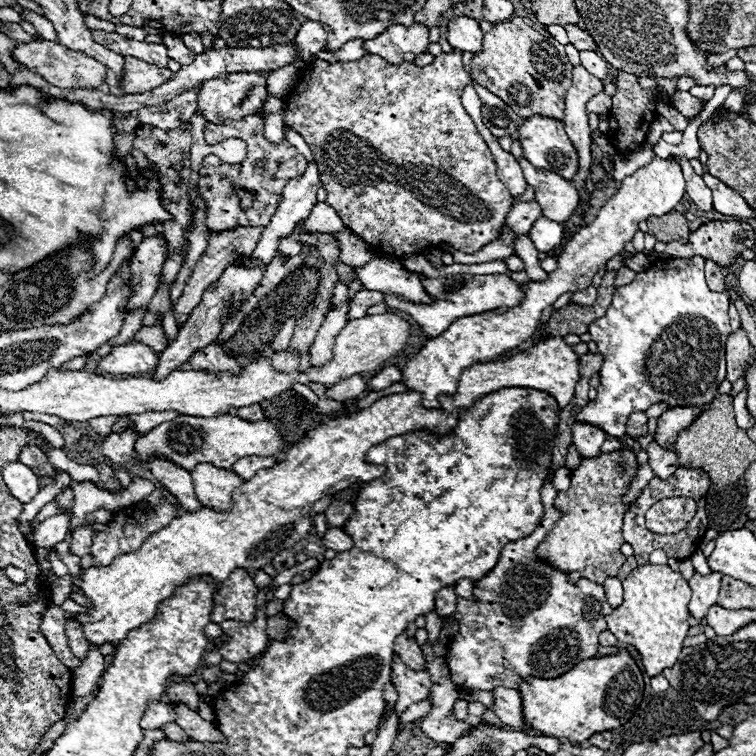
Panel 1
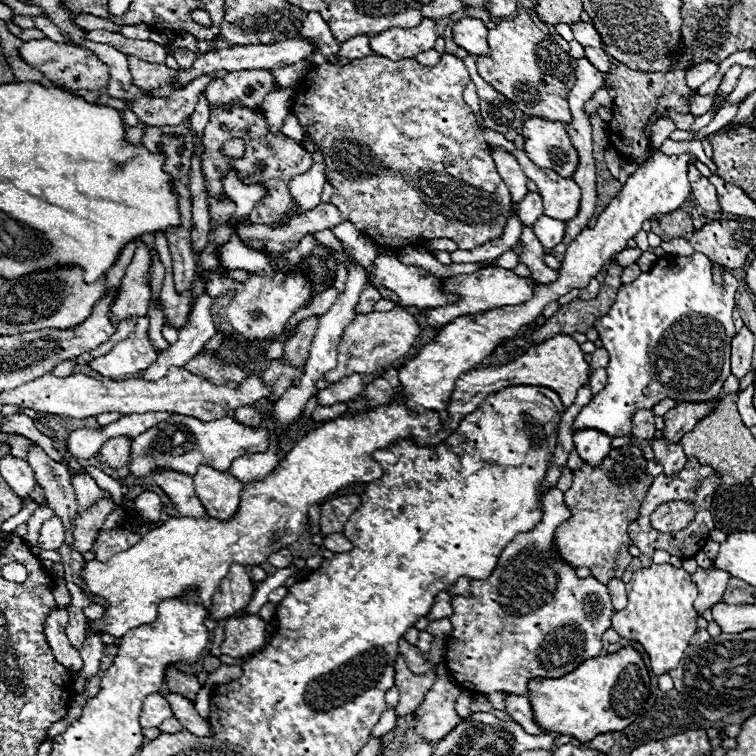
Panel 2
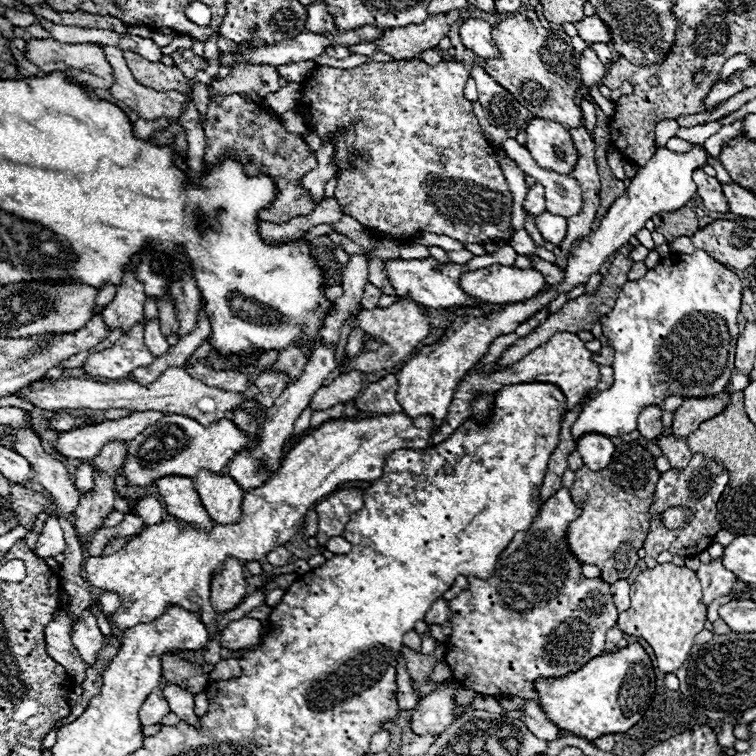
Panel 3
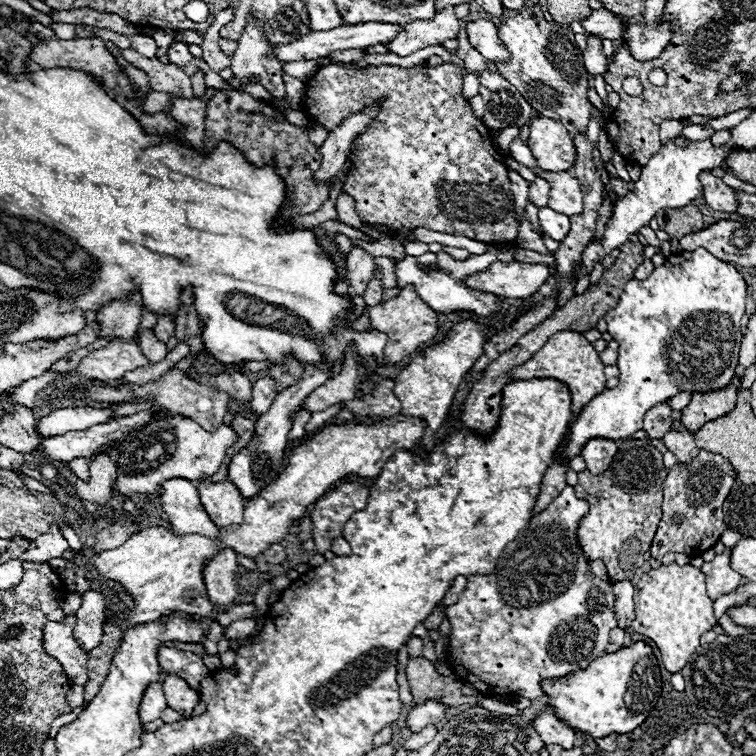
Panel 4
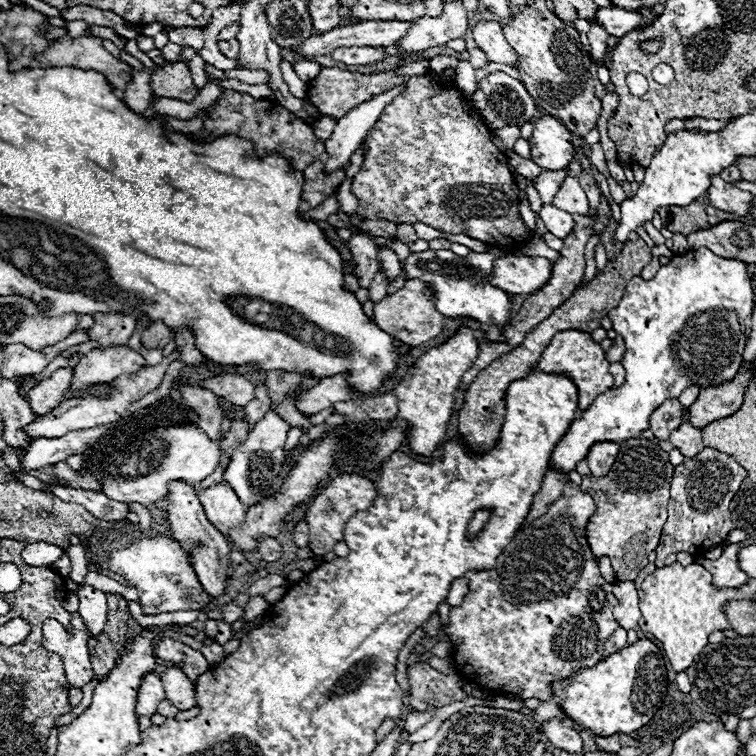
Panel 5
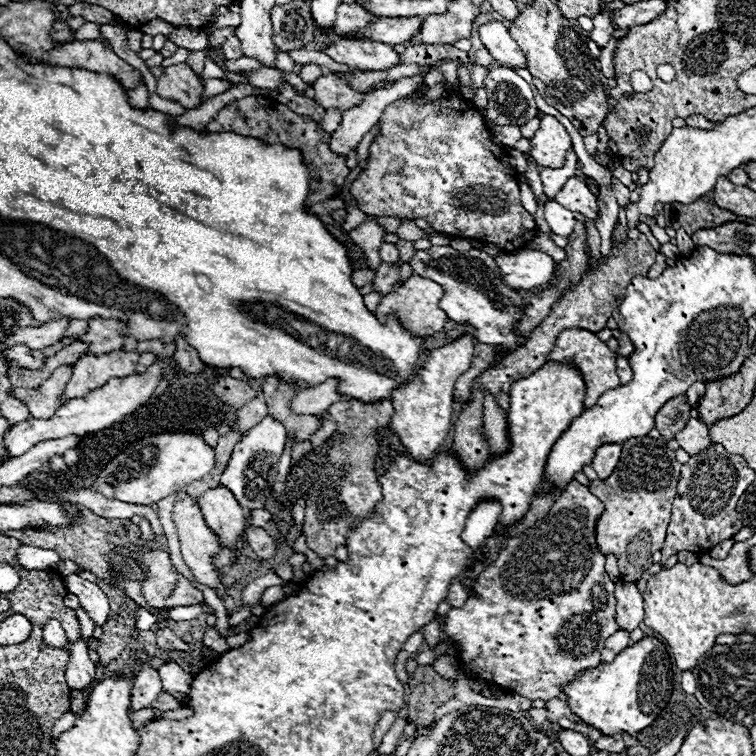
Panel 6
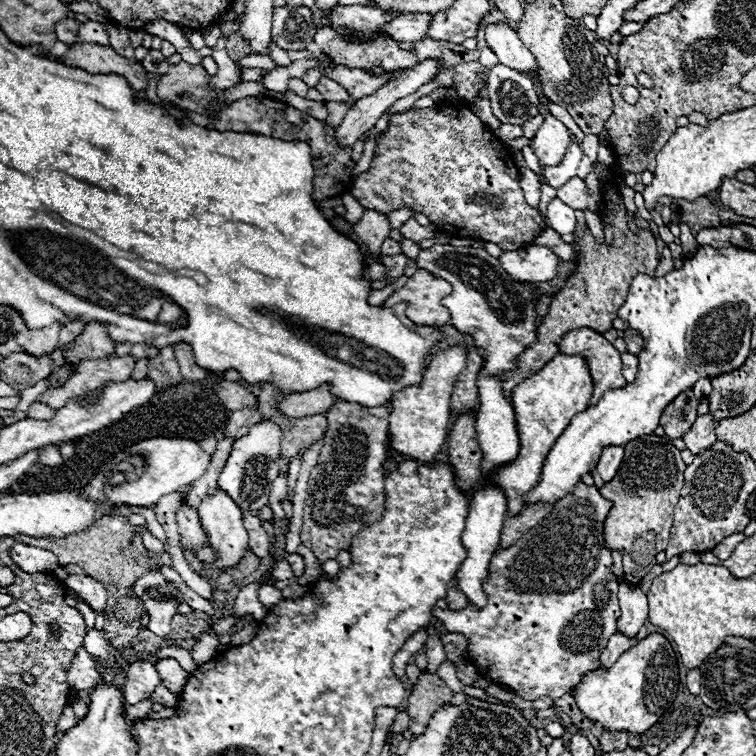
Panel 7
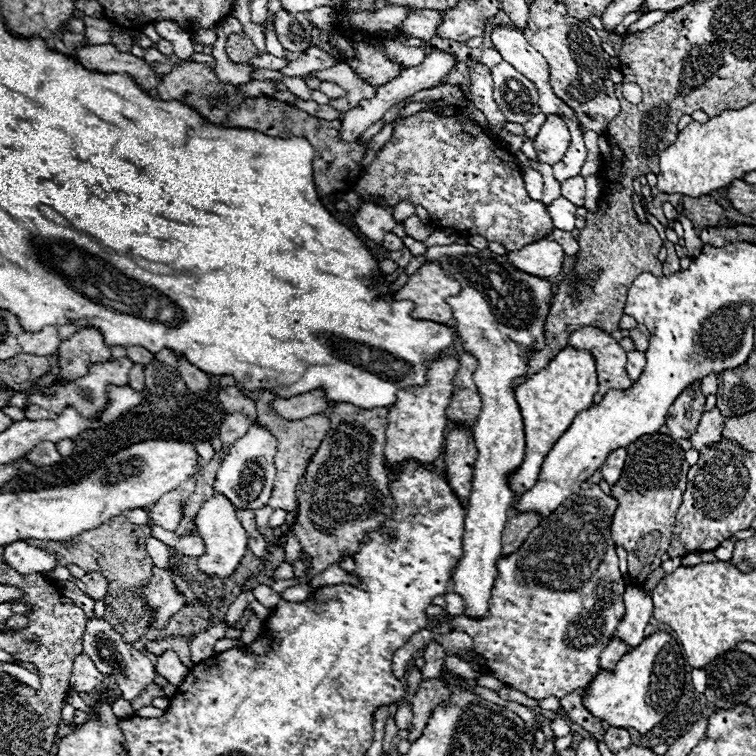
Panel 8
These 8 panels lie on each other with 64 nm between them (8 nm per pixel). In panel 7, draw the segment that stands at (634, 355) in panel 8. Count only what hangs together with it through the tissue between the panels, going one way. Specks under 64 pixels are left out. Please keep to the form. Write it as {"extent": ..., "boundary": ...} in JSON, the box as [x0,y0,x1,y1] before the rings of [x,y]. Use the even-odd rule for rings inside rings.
{"extent":[622,352,638,382],"boundary":[[[624,352],[622,354],[622,376],[628,380],[628,382],[634,382],[636,378],[636,372],[638,372],[638,358],[634,354],[628,354]]]}

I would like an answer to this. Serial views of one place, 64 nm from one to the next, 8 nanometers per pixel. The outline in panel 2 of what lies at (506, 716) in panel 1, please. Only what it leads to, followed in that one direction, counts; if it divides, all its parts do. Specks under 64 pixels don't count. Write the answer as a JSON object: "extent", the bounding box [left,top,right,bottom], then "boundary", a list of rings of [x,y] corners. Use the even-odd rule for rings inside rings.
{"extent":[504,692,546,736],"boundary":[[[504,692],[504,700],[506,700],[504,712],[510,716],[512,722],[520,724],[526,732],[534,732],[534,736],[546,732],[544,728],[540,728],[540,726],[534,722],[532,710],[530,710],[530,702],[528,702],[526,696],[514,696],[514,694]]]}

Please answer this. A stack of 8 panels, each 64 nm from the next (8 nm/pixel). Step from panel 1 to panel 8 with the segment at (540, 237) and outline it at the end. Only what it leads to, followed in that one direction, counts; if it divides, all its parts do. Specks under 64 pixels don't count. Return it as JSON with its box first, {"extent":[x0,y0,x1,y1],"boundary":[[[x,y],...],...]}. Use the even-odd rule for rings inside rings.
{"extent":[548,196,576,232],"boundary":[[[562,196],[556,198],[552,204],[548,204],[548,214],[552,218],[554,228],[564,230],[564,232],[572,232],[576,228],[576,206],[566,202]]]}

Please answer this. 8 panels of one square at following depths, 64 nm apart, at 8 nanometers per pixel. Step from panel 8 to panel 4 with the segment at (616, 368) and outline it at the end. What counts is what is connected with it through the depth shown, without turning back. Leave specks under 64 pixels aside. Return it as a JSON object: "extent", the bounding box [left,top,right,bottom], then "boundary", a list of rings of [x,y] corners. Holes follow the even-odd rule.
{"extent":[510,332,606,412],"boundary":[[[556,332],[546,346],[542,346],[528,362],[512,368],[510,378],[516,380],[532,380],[532,378],[554,378],[568,386],[572,396],[572,412],[580,412],[586,402],[590,402],[596,394],[604,390],[606,376],[604,376],[604,364],[598,358],[598,352],[592,348],[592,344],[578,332]]]}

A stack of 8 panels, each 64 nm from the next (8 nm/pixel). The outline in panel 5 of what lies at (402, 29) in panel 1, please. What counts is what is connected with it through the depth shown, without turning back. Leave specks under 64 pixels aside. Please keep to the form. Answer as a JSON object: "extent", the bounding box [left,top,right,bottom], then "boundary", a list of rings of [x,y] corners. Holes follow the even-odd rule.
{"extent":[398,2,468,52],"boundary":[[[462,2],[444,4],[444,12],[436,18],[418,18],[408,28],[406,36],[398,40],[400,52],[418,52],[432,46],[444,46],[454,38],[462,38],[468,30],[468,16]]]}

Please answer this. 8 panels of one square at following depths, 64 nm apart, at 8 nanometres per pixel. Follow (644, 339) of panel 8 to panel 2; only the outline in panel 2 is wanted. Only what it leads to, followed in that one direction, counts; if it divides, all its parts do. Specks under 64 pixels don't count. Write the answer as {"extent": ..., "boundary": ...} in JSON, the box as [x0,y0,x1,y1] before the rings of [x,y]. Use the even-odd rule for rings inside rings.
{"extent":[586,348,608,370],"boundary":[[[598,348],[598,350],[594,350],[592,354],[586,354],[586,362],[590,364],[592,370],[604,368],[604,366],[608,364],[608,352],[606,352],[604,348]]]}

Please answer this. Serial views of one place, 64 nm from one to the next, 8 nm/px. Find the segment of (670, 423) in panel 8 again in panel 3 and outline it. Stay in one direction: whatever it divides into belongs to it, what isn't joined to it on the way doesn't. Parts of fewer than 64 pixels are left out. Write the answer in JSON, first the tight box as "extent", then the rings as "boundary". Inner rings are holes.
{"extent":[636,408,664,440],"boundary":[[[646,408],[646,412],[642,412],[638,416],[638,428],[636,430],[640,432],[640,436],[644,436],[646,440],[656,440],[664,430],[660,418],[662,418],[660,408]]]}

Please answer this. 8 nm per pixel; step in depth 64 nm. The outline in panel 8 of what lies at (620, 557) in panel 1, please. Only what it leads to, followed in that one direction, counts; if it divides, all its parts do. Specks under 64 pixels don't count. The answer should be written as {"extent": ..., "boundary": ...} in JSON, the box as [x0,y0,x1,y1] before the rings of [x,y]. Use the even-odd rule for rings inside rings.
{"extent":[610,432,690,584],"boundary":[[[656,432],[654,436],[642,436],[634,440],[634,444],[626,446],[626,464],[622,468],[622,476],[618,484],[610,486],[610,496],[618,500],[618,510],[614,512],[612,524],[610,524],[610,536],[616,546],[622,546],[628,552],[628,576],[636,584],[642,584],[646,576],[662,564],[660,556],[666,554],[670,546],[672,528],[676,524],[676,512],[688,482],[686,480],[688,468],[690,464],[684,460],[684,450],[668,434]]]}

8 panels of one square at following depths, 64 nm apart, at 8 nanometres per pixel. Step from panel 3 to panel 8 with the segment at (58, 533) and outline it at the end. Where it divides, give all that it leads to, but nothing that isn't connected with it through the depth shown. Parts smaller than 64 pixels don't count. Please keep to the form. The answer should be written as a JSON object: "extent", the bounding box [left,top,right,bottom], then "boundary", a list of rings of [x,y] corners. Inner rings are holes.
{"extent":[4,540,56,574],"boundary":[[[22,540],[8,544],[4,550],[4,556],[6,556],[6,564],[10,564],[10,568],[14,568],[22,574],[46,572],[46,570],[54,570],[54,566],[56,566],[54,554],[34,548]]]}

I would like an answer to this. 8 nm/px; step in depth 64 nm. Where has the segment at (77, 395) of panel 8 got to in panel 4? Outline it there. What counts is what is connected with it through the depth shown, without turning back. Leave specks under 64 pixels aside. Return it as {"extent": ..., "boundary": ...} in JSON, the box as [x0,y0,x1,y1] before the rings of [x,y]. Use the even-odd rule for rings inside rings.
{"extent":[78,338,150,380],"boundary":[[[116,338],[108,346],[92,350],[78,366],[78,374],[94,380],[120,380],[126,372],[148,364],[150,360],[144,356],[134,338]]]}

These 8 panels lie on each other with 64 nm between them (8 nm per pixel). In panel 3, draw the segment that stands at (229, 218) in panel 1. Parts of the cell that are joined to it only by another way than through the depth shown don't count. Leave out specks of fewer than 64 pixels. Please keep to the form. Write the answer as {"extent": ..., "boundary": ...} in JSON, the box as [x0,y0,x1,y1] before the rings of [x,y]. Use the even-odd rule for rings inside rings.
{"extent":[204,96,316,224],"boundary":[[[228,96],[228,98],[212,98],[204,122],[206,136],[206,168],[222,162],[224,158],[234,158],[244,166],[246,176],[266,174],[272,178],[278,194],[268,208],[258,212],[258,220],[282,224],[294,216],[306,216],[314,210],[314,202],[308,194],[298,188],[298,178],[310,172],[316,164],[316,154],[308,148],[308,144],[290,132],[284,130],[280,120],[274,120],[270,112],[262,104],[246,102],[244,96]]]}

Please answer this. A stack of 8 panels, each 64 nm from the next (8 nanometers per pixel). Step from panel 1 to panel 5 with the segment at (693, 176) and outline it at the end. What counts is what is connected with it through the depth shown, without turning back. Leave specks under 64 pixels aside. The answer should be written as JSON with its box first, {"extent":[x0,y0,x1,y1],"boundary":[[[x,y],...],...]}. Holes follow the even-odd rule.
{"extent":[708,176,752,216],"boundary":[[[712,176],[708,188],[708,200],[714,208],[722,212],[734,212],[738,216],[746,216],[750,210],[752,194],[738,190],[730,182],[724,182],[720,176]]]}

